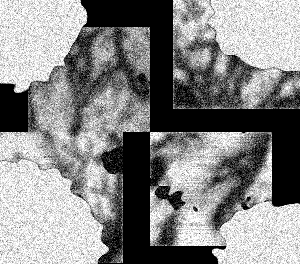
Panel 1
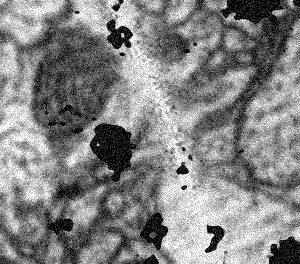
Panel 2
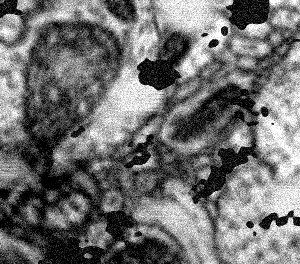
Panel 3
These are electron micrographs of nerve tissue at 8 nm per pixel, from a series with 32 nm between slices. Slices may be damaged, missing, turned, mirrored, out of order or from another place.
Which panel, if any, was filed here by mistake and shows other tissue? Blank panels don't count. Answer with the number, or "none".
none

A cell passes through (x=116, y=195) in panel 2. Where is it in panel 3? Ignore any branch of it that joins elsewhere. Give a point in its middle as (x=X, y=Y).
(x=112, y=203)

